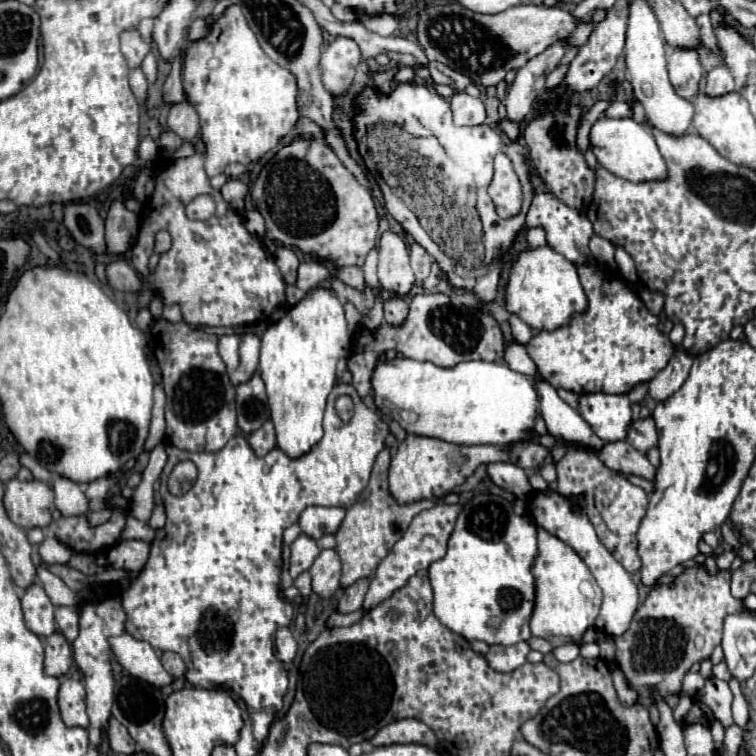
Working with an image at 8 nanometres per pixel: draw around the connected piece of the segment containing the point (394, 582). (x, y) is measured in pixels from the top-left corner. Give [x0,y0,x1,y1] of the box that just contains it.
[363,502,461,610]

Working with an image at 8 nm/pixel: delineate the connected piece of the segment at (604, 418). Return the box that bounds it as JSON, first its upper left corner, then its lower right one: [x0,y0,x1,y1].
[579,394,633,442]

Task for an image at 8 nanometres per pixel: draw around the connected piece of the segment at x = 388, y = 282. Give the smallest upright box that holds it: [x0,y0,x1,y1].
[377,230,415,296]

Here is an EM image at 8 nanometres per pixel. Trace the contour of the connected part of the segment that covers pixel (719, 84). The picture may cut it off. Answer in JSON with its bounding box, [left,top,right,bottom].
[705,64,735,96]

